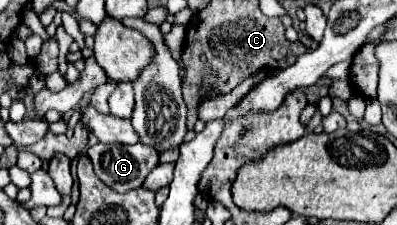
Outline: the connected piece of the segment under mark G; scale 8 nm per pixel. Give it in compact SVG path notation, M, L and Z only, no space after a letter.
M96 144L88 150L96 176L116 192L140 188L152 168L158 166L160 152L148 144Z

